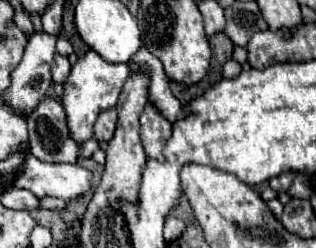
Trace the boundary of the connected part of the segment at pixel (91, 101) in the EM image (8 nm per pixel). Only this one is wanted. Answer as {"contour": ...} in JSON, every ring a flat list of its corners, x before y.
{"contour":[[89,50,81,60,77,60,77,64,71,68,69,78,63,84,63,96,61,96,61,104,65,108,67,114,67,126,69,126,69,134,77,144,83,144,91,138,95,138,93,134,93,124,97,120,97,116,103,110,115,108,123,82,129,76,129,66,127,64,111,64,105,62,97,52]]}

